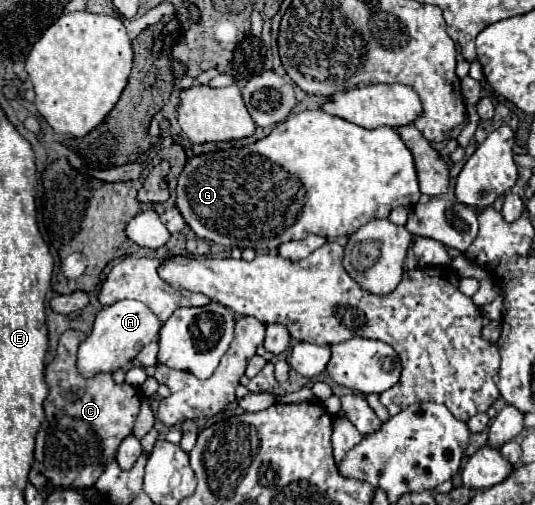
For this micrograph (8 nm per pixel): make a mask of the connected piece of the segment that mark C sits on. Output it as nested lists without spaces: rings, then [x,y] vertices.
[[[67,330],[57,346],[57,354],[53,362],[45,368],[45,382],[49,386],[49,396],[45,400],[45,424],[37,432],[37,446],[35,446],[35,462],[33,468],[39,470],[49,484],[55,488],[89,488],[97,482],[97,478],[103,474],[105,466],[115,460],[119,444],[131,434],[135,418],[141,410],[141,398],[143,392],[139,388],[129,386],[127,382],[115,384],[113,376],[109,372],[95,374],[91,378],[85,378],[77,370],[77,348],[87,338],[85,332],[79,330]]]

